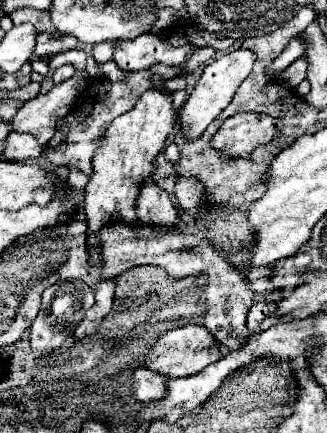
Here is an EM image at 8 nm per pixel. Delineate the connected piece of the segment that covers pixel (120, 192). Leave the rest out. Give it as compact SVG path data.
M148 89L136 101L136 105L116 117L100 139L100 147L92 161L92 175L84 189L84 213L90 225L90 259L92 263L100 261L98 255L98 233L108 223L136 223L134 213L134 195L138 195L138 187L142 179L148 179L154 171L154 159L160 149L166 145L166 139L172 135L176 125L176 109L172 105L172 91L166 89Z

